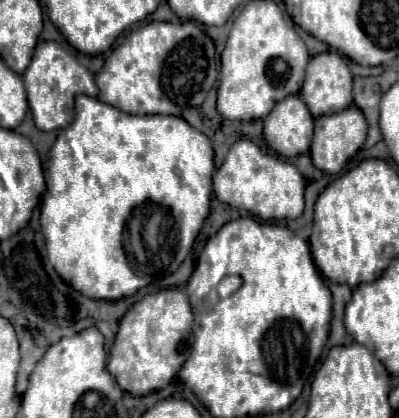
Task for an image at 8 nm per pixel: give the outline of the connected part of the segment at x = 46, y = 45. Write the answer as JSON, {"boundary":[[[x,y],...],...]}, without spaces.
{"boundary":[[[39,42],[33,60],[23,72],[29,108],[33,112],[33,122],[39,130],[59,130],[67,128],[73,118],[73,100],[77,94],[97,96],[97,86],[93,74],[79,64],[59,42]]]}

